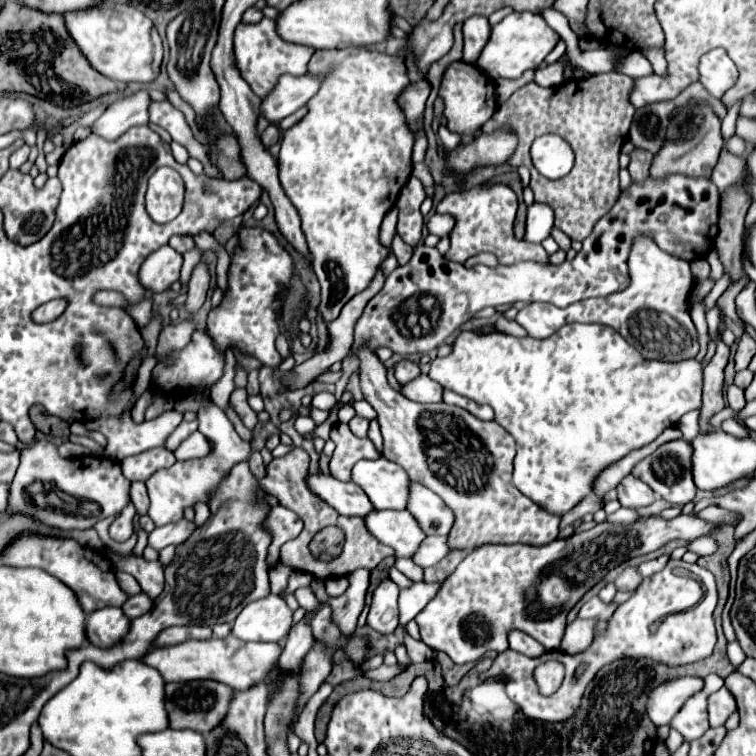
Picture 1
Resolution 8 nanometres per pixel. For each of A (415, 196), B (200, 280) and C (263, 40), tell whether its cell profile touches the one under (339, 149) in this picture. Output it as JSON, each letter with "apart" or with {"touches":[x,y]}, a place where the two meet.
{"A":{"touches":[400,190]},"B":"apart","C":{"touches":[308,61]}}

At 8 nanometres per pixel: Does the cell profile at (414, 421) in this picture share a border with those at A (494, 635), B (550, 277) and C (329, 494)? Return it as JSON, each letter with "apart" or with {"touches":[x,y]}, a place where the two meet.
{"A":{"touches":[518,543]},"B":{"touches":[366,347]},"C":"apart"}

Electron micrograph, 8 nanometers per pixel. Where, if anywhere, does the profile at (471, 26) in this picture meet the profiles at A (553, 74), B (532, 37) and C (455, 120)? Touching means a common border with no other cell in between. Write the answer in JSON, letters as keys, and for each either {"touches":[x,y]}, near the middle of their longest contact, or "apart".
{"A":"apart","B":{"touches":[484,46]},"C":{"touches":[469,62]}}

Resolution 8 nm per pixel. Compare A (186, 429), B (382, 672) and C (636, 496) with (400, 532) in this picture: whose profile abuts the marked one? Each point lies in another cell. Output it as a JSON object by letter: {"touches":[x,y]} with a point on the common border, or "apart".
{"A":"apart","B":"apart","C":"apart"}

